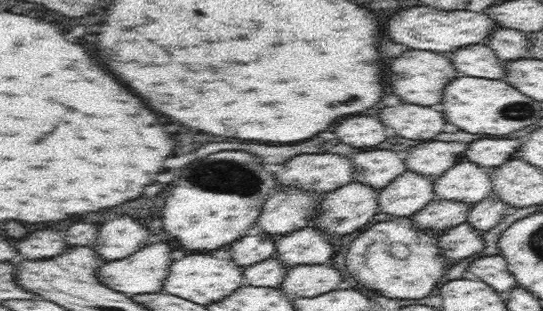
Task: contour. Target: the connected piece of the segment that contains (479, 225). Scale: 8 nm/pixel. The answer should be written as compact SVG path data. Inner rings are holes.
M491 193L485 199L474 203L468 212L467 222L477 230L477 232L489 231L496 226L499 221L509 211L509 204L503 202L501 198Z

